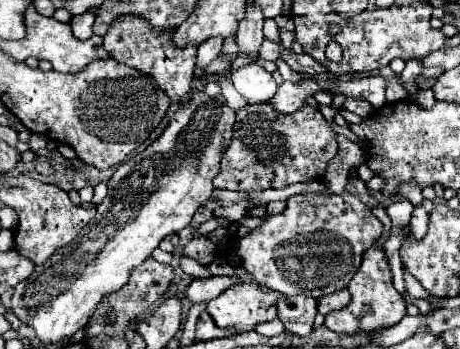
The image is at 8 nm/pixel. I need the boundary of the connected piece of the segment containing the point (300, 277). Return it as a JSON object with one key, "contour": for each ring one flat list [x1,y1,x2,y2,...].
{"contour":[[348,191,342,193,342,195,322,195,322,193,318,193,318,195,314,195,312,199,296,199,296,195,294,195,294,197,290,197,290,199,286,201,286,209,284,209,282,213,278,213,278,215,276,215,276,213,266,215,264,223,262,223,260,227,252,229,248,235,232,237,232,239,230,239,230,245,234,245,234,247,232,247,232,249,226,249,226,251,232,251,232,255,236,255,236,257,240,259,240,267,244,267,246,271,250,271,250,273,254,275,254,279,256,279,258,283,266,285,268,289,274,289,274,291,286,293,286,295,302,295,302,293,306,293,308,297,318,299,318,297,322,297,322,295,340,291,340,289,344,289,344,287,348,285,348,281,352,279,352,275,354,275,356,269,360,267,362,253,364,253,368,247,372,247,374,241,376,241,380,235,382,235,382,223,372,215,372,211,370,211,356,195,352,195,352,193,348,193]]}

